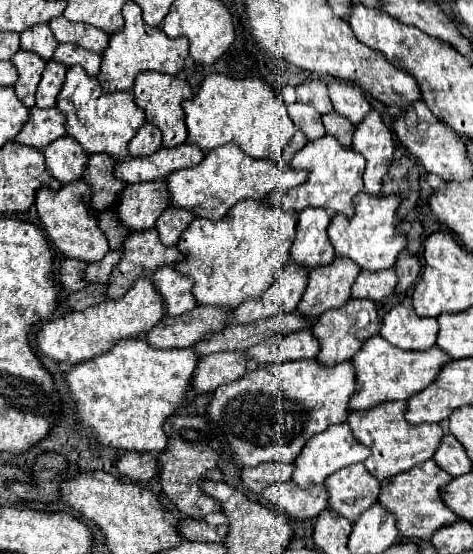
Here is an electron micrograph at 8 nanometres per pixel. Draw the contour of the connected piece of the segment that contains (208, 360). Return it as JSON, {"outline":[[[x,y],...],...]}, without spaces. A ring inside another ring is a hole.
{"outline":[[[218,352],[202,356],[192,374],[190,396],[212,392],[222,384],[228,384],[246,374],[244,352]]]}

